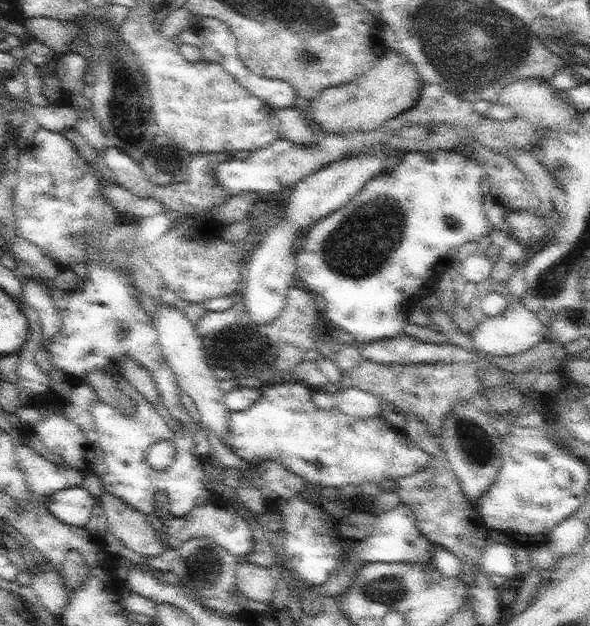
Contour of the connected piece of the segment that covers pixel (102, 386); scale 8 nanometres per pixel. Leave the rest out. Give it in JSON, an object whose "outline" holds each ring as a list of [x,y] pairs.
{"outline":[[[108,370],[91,371],[85,375],[84,381],[93,386],[99,400],[116,408],[118,412],[124,415],[136,412],[136,403],[122,391],[115,375],[112,375]]]}

